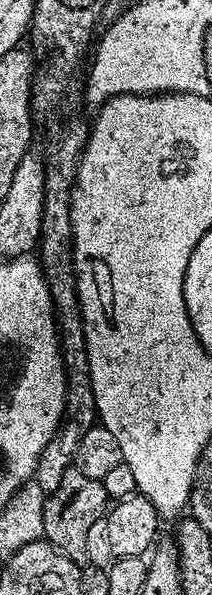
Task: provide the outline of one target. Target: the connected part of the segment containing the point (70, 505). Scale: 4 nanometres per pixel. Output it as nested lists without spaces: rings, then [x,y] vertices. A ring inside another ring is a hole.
[[[74,466],[65,472],[61,484],[50,493],[43,502],[44,539],[50,541],[55,548],[66,553],[67,557],[80,568],[88,565],[86,535],[94,522],[101,520],[108,509],[109,501],[102,481],[88,478]]]

